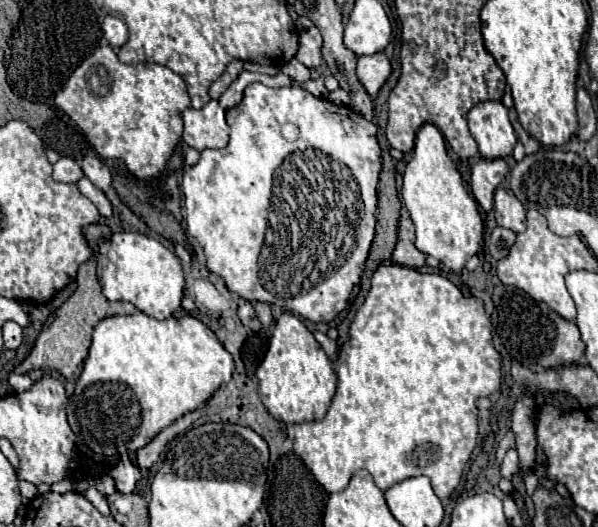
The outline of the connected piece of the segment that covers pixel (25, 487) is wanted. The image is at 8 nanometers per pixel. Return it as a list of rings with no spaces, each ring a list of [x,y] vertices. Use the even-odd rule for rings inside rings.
[[[20,480],[18,486],[20,486],[20,494],[22,494],[22,502],[24,502],[24,504],[28,504],[28,502],[38,494],[36,486],[30,484],[30,482],[26,482],[26,480]]]

